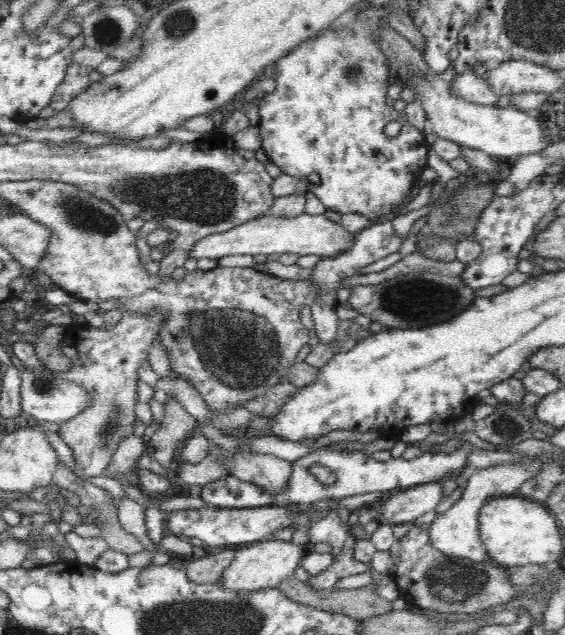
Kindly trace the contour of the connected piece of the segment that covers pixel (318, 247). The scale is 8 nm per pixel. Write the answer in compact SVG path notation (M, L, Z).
M302 213L294 218L280 218L264 215L253 221L242 223L232 230L204 237L189 254L189 258L197 261L202 258L220 260L230 255L269 255L277 258L284 253L296 253L300 256L316 255L324 258L336 258L351 251L357 235L349 233L338 221L337 217L329 213L311 215Z

